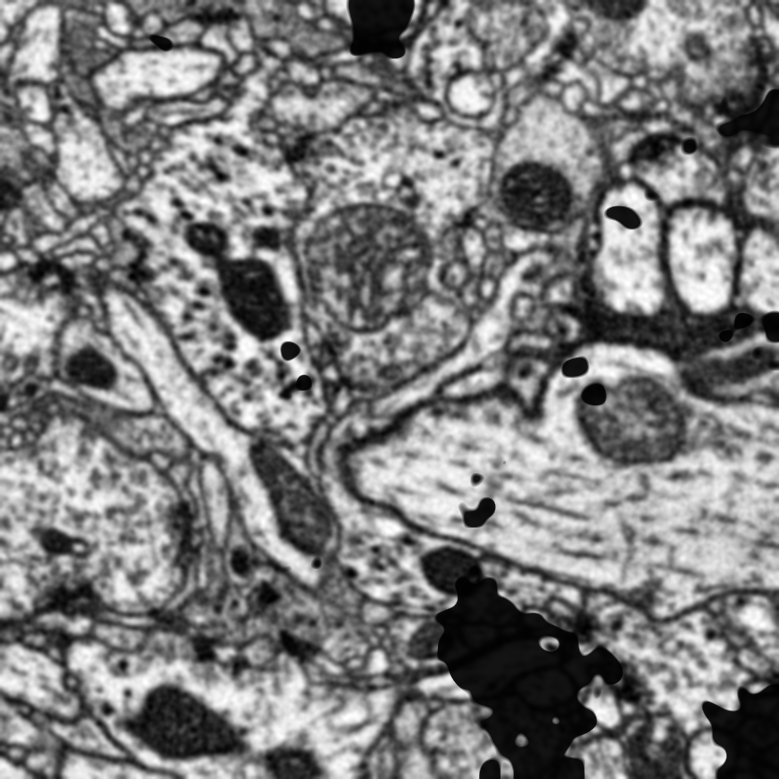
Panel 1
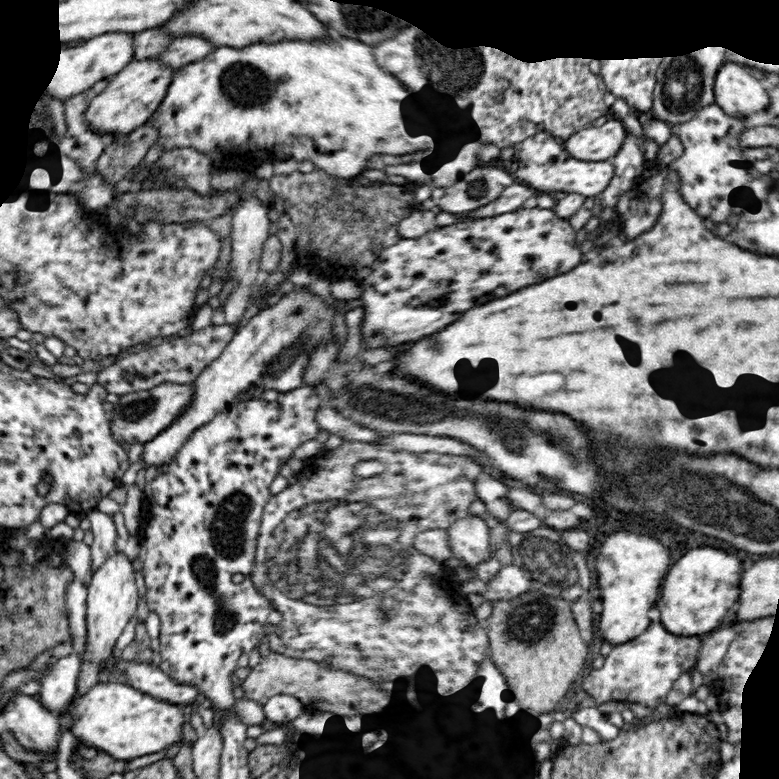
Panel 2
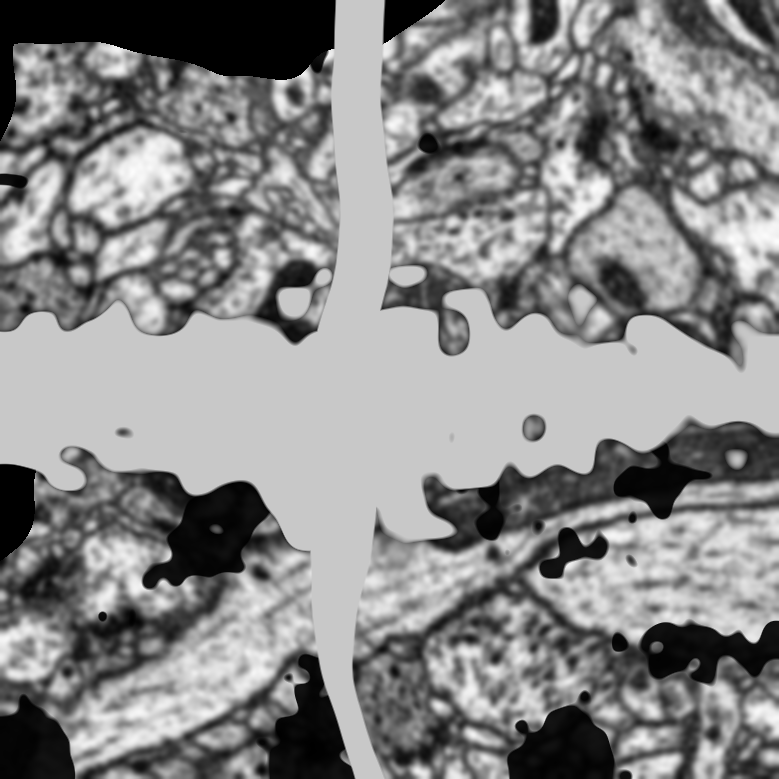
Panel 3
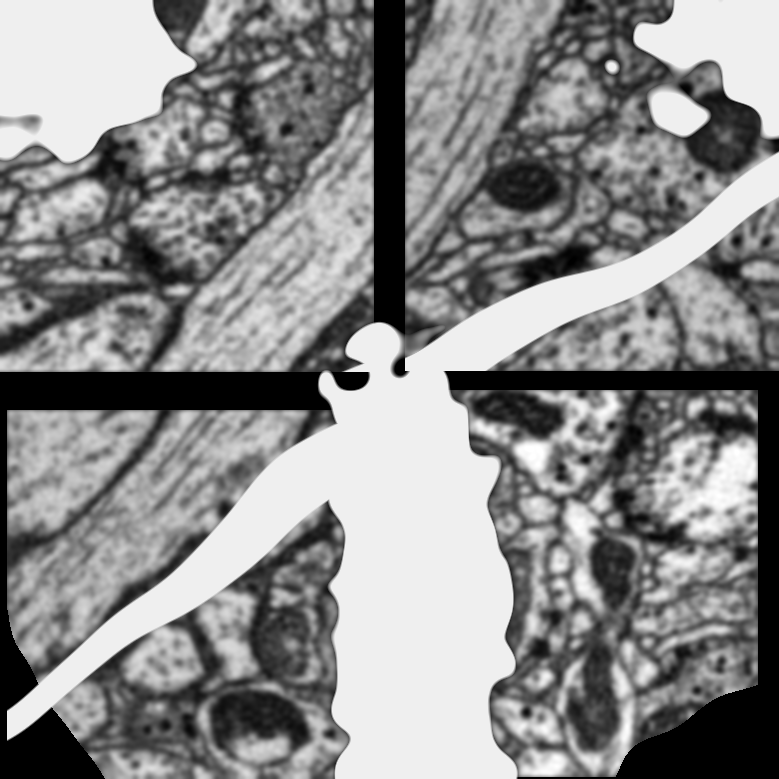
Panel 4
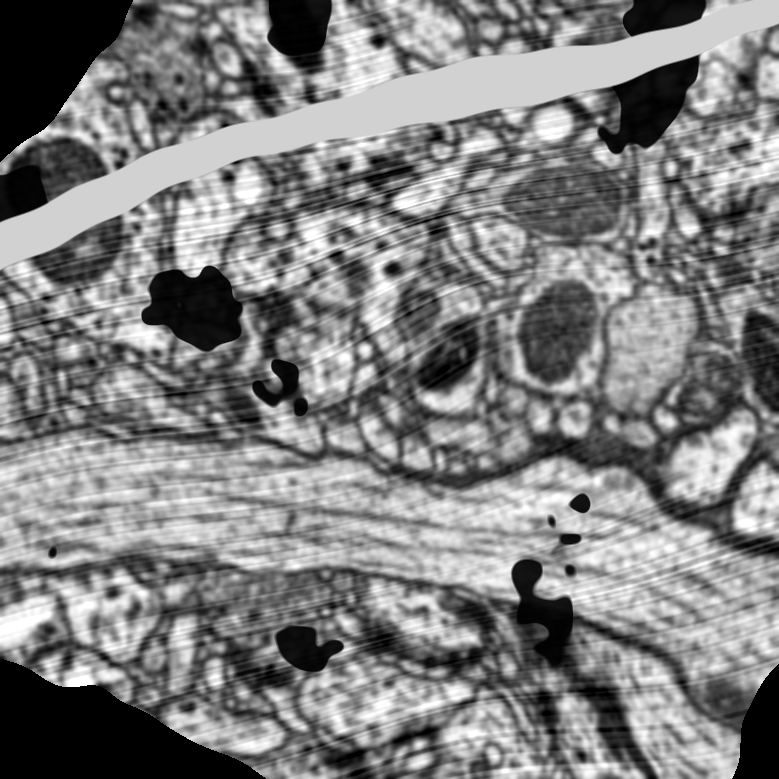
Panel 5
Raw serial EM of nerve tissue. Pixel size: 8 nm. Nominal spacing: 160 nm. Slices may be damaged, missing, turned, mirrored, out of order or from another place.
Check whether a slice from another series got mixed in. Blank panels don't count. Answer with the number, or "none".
none

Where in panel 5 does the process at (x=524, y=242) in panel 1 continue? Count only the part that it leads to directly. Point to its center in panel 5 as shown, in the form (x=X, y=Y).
(x=553, y=331)

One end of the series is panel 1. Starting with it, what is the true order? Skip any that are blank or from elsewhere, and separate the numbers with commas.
1, 2, 3, 4, 5

